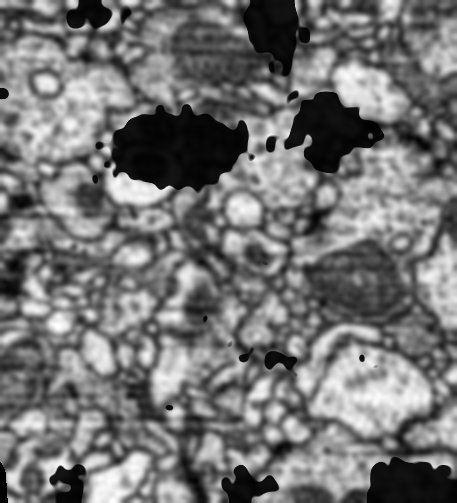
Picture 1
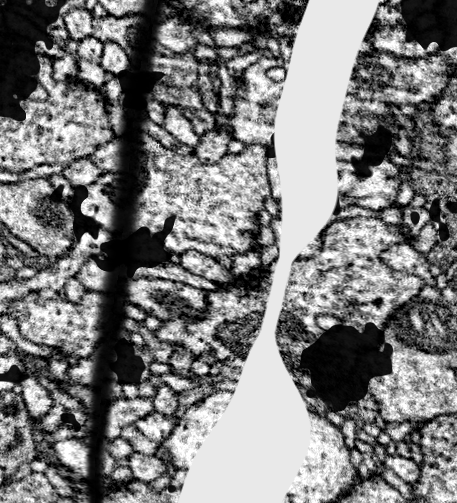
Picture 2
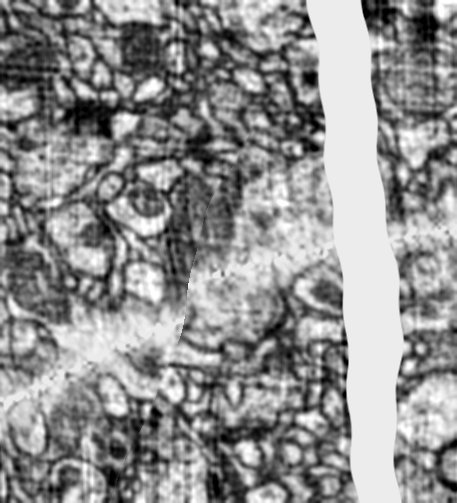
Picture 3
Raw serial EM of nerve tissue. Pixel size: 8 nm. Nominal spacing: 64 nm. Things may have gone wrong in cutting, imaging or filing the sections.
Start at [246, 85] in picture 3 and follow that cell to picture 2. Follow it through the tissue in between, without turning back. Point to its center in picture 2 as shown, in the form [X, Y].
[176, 34]

